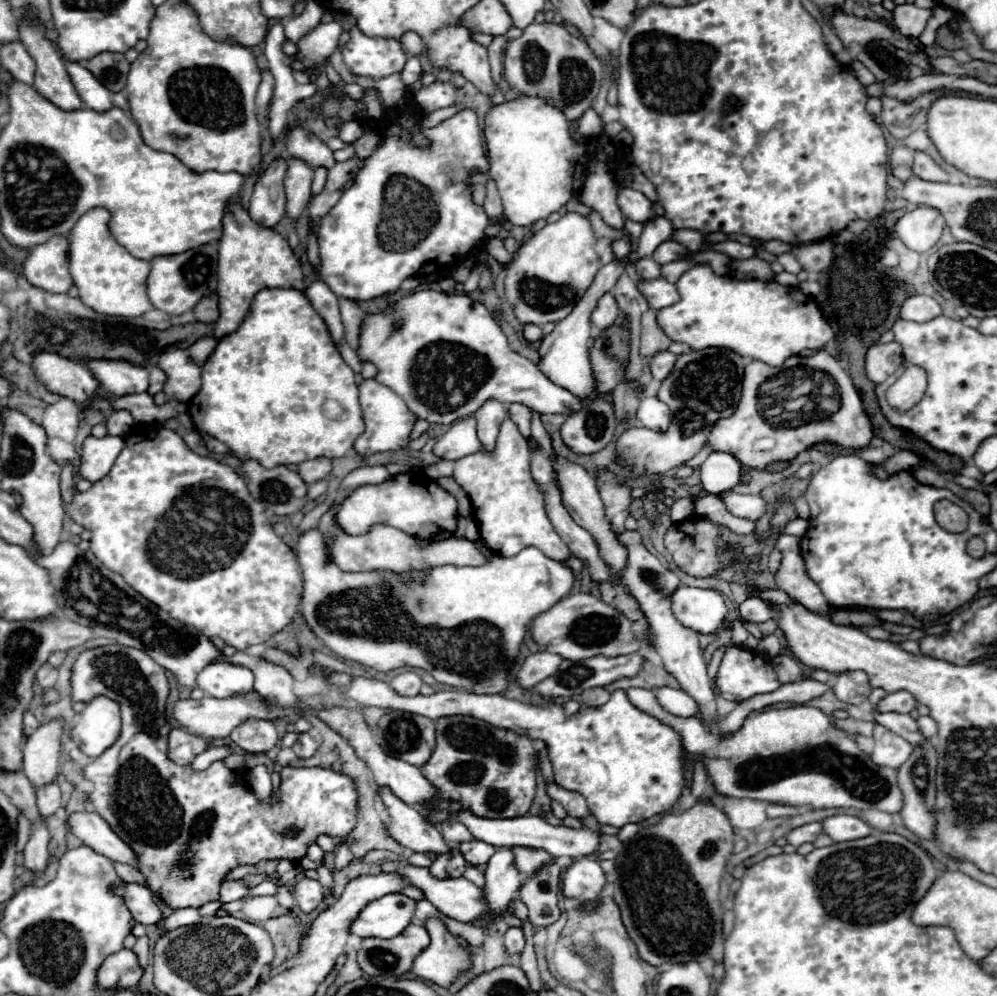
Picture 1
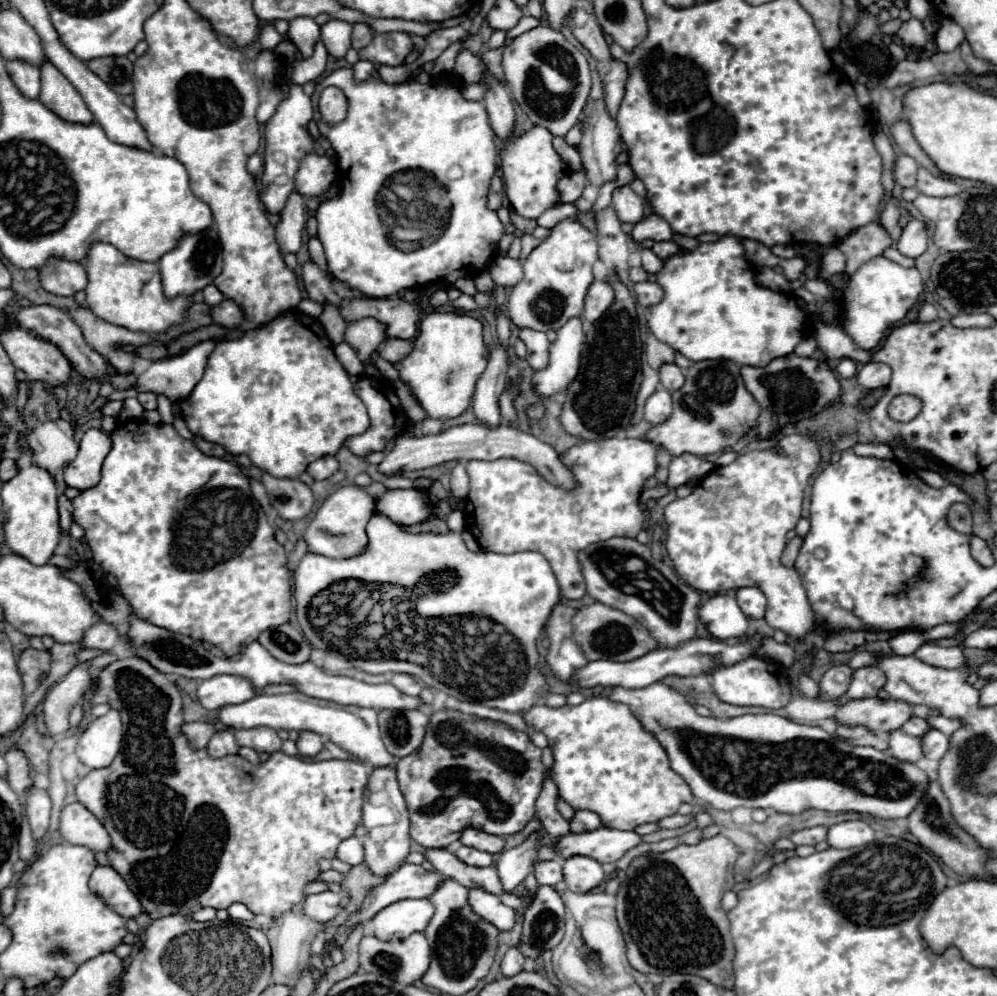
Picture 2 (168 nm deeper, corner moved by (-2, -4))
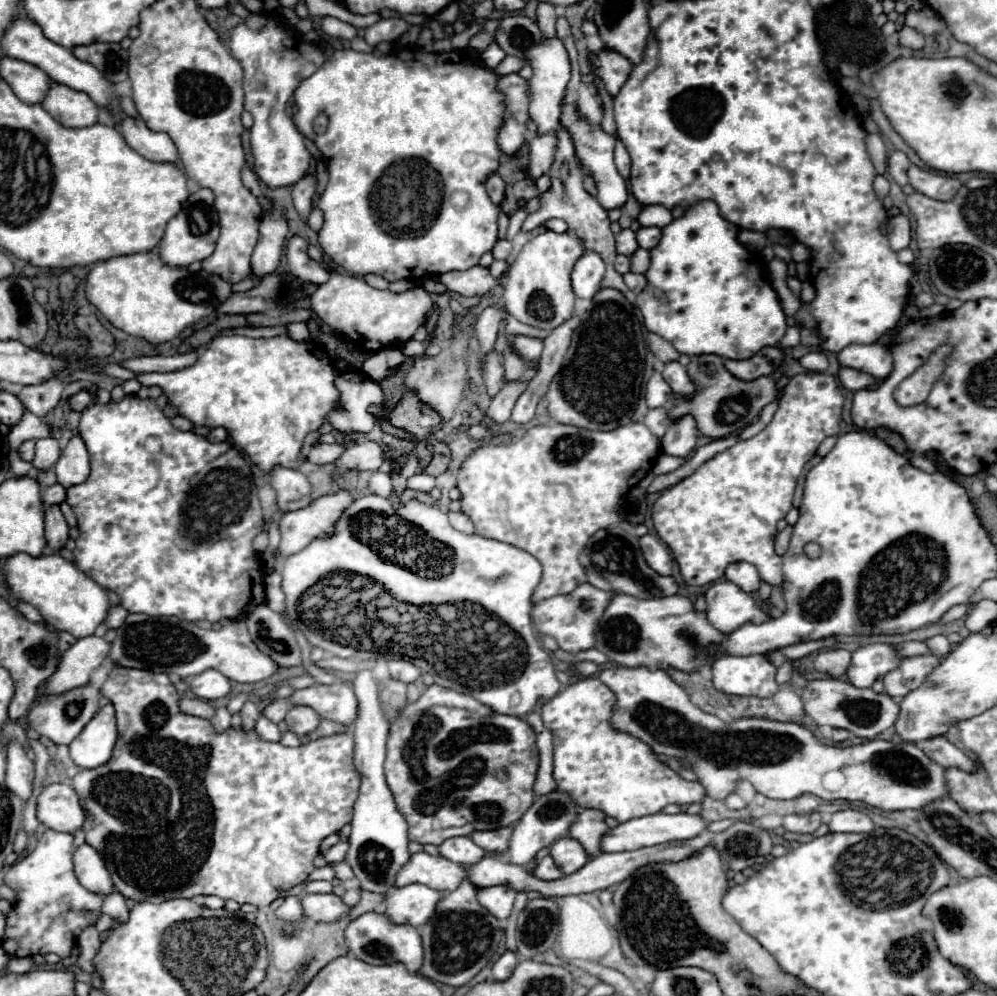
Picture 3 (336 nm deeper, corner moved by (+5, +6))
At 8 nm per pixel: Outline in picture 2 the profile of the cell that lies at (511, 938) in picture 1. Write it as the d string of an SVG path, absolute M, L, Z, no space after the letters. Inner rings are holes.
M510 948L502 958L502 974L514 976L524 970L524 964L526 964L526 958L522 956L522 952L518 952L518 948Z

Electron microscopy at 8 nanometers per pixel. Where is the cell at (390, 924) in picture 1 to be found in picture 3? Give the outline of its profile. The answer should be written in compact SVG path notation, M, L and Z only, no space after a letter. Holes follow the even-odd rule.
M423 884L395 888L383 900L385 902L383 914L387 914L387 918L391 918L391 922L395 924L421 926L435 912L435 904L441 900L441 896L443 892L431 890L429 886Z

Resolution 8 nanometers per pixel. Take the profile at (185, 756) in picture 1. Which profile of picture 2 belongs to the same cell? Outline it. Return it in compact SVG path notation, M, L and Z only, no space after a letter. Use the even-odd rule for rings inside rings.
M186 722L182 726L182 732L190 740L192 748L204 748L210 736L216 732L216 726L210 722Z

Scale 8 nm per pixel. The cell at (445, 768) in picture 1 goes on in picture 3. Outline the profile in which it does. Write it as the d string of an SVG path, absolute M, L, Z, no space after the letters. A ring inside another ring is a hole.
M425 700L409 704L403 710L403 714L395 722L391 722L389 740L387 740L387 760L385 760L385 778L387 778L387 784L393 792L393 796L395 796L399 812L405 816L405 820L409 824L409 840L419 842L419 844L431 844L431 836L429 836L431 830L461 826L461 824L467 824L467 822L473 822L477 830L495 830L495 828L503 828L503 826L513 826L535 800L533 782L535 782L539 758L533 750L533 738L535 738L533 728L527 722L523 722L517 716L495 714L485 706L481 706L479 712L469 712L465 708L453 708L453 706L429 706L429 708L425 708Z

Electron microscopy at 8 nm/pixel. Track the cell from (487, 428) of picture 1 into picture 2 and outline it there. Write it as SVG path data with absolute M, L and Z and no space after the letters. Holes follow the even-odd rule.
M502 344L488 348L488 366L476 382L472 408L478 420L484 426L500 424L498 396L506 390L506 372L508 372L508 352Z

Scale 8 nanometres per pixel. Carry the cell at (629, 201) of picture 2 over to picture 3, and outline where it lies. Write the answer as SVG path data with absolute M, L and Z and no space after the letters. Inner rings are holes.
M563 104L563 114L561 114L561 126L569 128L573 142L575 142L575 150L577 150L577 158L581 160L581 164L591 172L591 176L595 178L597 184L597 200L605 210L613 210L613 208L621 208L627 202L627 182L625 178L617 172L615 162L613 162L613 146L615 146L615 138L605 134L601 128L591 126L589 122L585 122L583 118L579 118L579 112L575 106Z

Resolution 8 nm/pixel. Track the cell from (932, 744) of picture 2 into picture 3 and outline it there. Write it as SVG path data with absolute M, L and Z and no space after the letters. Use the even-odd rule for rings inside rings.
M945 736L929 738L929 740L921 742L919 748L921 748L931 760L935 760L937 764L941 764L943 768L957 766L957 768L967 770L967 772L975 772L975 770L977 770L977 764L975 764L971 758L967 758L957 746L953 746Z

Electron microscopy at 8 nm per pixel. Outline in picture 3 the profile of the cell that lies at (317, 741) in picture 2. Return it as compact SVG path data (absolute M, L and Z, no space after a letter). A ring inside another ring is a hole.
M293 706L293 708L289 708L289 712L285 716L285 722L287 722L287 728L293 734L307 736L319 726L321 718L307 706Z

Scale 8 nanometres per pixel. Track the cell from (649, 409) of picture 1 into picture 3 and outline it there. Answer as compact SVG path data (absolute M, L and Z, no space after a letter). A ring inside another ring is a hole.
M655 372L651 376L651 380L647 382L647 388L645 388L645 400L647 400L647 406L649 408L661 408L667 404L667 400L671 398L673 390L669 388L669 384L661 378L659 372Z

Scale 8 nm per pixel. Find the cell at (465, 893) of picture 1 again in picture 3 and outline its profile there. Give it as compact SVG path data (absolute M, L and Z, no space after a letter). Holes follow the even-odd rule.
M491 886L491 888L479 888L477 890L477 900L483 908L487 908L495 918L503 920L509 918L513 910L517 892L509 886Z

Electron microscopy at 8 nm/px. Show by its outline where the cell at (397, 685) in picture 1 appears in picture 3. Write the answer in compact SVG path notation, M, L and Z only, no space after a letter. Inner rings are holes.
M405 660L389 662L389 672L391 672L391 678L401 680L405 684L411 684L411 682L415 682L421 676L421 670L417 666L405 662Z

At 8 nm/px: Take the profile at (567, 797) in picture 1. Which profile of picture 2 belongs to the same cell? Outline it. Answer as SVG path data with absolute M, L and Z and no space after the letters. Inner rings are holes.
M578 810L570 822L570 832L576 832L576 834L582 834L582 832L592 832L592 830L598 830L602 826L602 820L594 814L594 812L588 812L588 810Z

